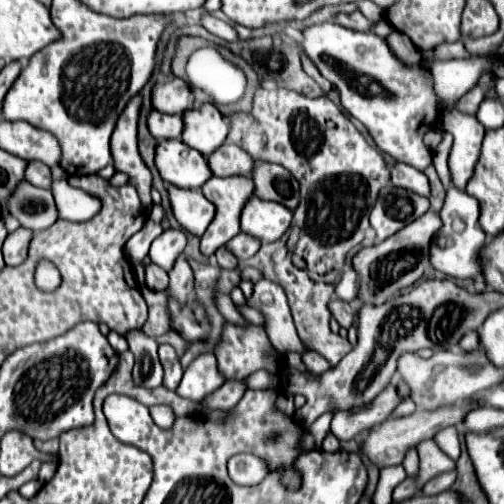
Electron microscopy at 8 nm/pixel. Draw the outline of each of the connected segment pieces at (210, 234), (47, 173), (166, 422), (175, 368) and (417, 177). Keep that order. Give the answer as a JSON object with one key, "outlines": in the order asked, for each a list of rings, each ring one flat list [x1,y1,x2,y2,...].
{"outlines":[[[213,176,201,192,217,206,217,218,209,224,209,230,201,236,201,252,205,256,215,254,229,238,241,232,241,210,247,200,253,196,255,184,253,178,233,176,233,178,217,178]],[[29,162,29,174,25,174,27,182,31,182,33,186,39,188,51,188,51,168,41,164,41,162]],[[153,406,153,408,149,408,149,412,151,412,153,422,155,422,159,428,163,428,163,430,171,430,171,428,173,428,175,416,173,416,173,412,171,412,167,406]],[[161,344,159,346,159,360,161,360,163,370,165,370,163,386,167,390,175,390,181,382,181,376,183,376,183,368,181,368,181,362,179,362,175,348,169,346,169,344]],[[395,164,393,172,391,172,391,182,393,182,393,186,411,190,411,192,415,192,419,196,425,196,425,198,431,196,431,186,429,186,427,176,423,172,419,172,419,170,415,170,413,166]]]}

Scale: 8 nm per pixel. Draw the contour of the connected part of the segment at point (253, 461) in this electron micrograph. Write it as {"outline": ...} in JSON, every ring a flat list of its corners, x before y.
{"outline":[[237,454,229,460,229,478,235,484,259,484,269,474,269,462,255,454]]}

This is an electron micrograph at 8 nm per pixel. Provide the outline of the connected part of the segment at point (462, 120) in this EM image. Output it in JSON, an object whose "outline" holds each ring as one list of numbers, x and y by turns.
{"outline":[[457,108,443,110,441,122,443,122,443,128,451,132,455,138,449,154,449,170,451,170,453,186,463,190,481,158,485,128,477,122,473,114,465,114]]}

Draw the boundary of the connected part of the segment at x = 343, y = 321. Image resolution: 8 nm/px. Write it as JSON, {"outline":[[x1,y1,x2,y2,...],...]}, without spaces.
{"outline":[[333,300,329,304,329,308,333,310,333,318,343,326,343,328,351,328,353,326,353,318,357,316,357,310,349,304,349,302,343,302,343,300]]}

